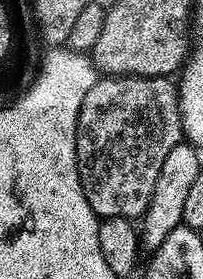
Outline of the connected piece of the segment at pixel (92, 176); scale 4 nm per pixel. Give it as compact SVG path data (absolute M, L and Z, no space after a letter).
M100 76L86 92L76 125L76 163L82 192L99 219L143 219L170 148L182 141L180 92L171 77Z

